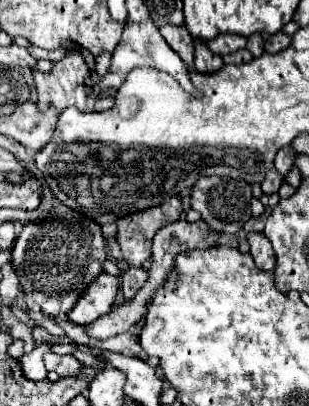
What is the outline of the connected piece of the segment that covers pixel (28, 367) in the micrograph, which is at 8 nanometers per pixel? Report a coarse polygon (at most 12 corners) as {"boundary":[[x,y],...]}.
{"boundary":[[41,343],[21,357],[21,369],[29,379],[47,377],[43,355],[51,343]]}

